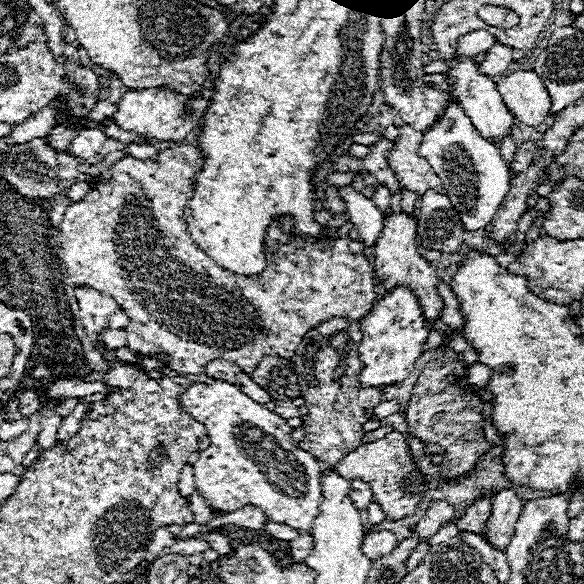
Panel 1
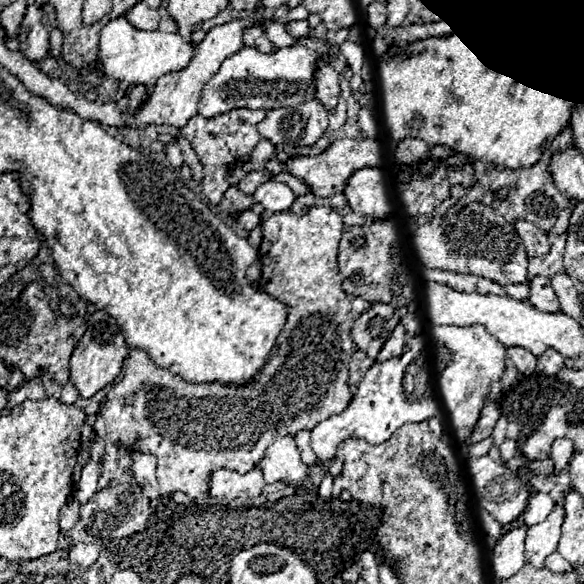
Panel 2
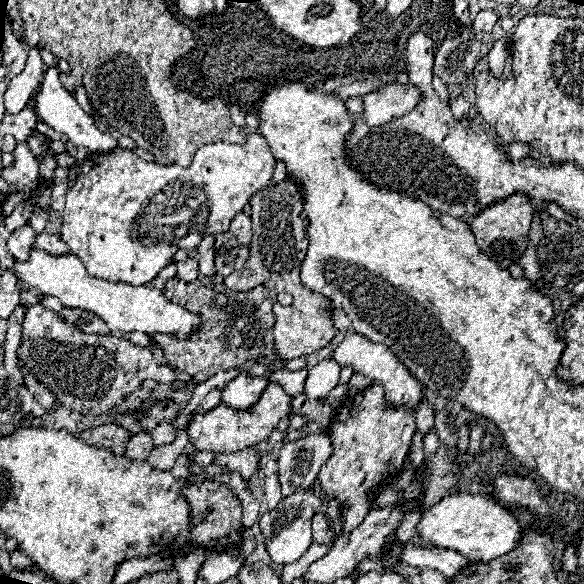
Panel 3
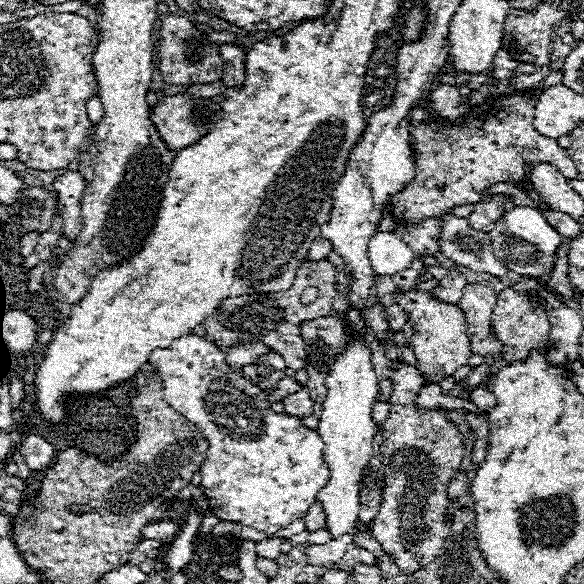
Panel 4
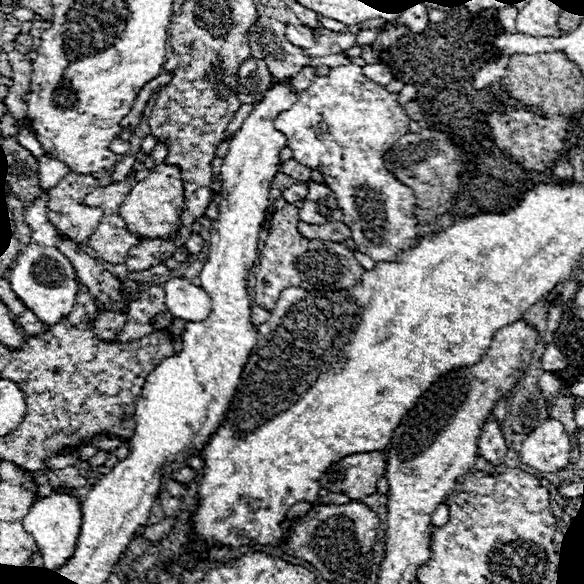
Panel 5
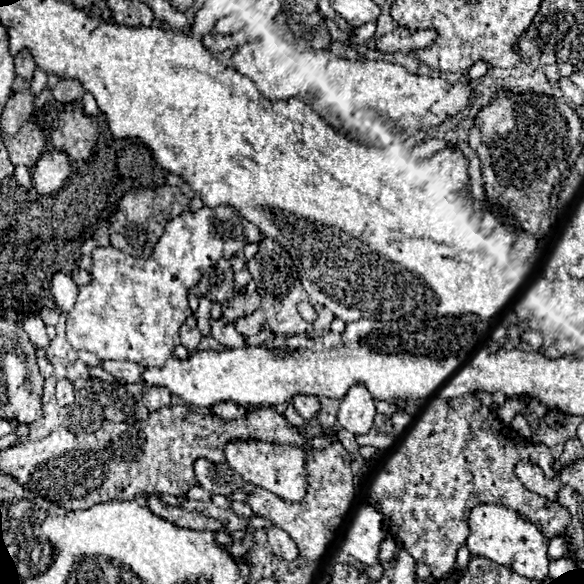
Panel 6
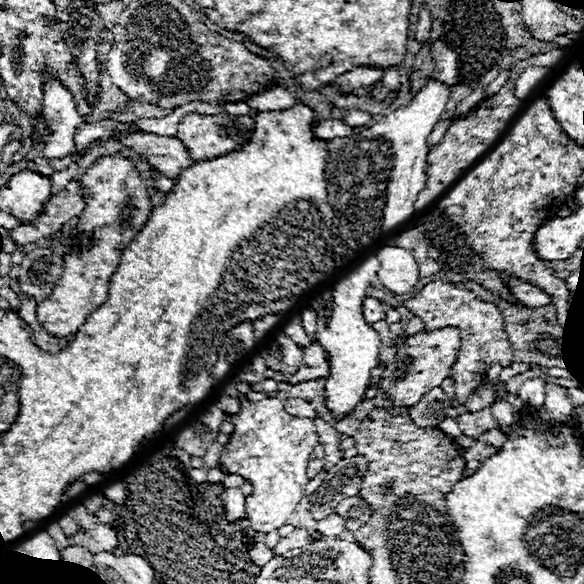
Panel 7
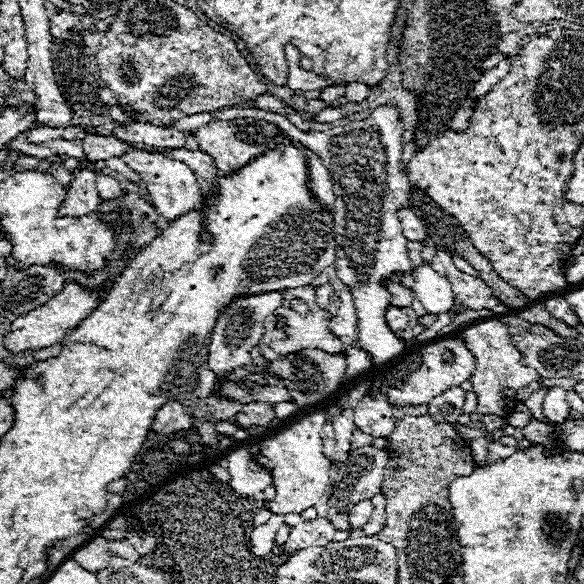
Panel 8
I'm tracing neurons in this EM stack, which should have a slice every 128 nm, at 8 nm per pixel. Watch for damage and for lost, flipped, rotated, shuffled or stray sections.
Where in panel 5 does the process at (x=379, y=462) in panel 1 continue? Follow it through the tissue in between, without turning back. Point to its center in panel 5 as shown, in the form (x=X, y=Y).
(x=194, y=109)

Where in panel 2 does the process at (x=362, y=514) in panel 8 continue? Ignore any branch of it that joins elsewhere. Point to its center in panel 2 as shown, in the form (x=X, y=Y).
(x=550, y=363)

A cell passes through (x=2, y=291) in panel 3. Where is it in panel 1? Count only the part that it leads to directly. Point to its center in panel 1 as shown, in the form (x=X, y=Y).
(x=375, y=544)

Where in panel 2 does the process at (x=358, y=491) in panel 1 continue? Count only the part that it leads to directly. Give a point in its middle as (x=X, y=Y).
(x=470, y=282)

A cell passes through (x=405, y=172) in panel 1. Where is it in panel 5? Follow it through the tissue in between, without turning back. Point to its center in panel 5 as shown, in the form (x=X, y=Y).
(x=76, y=385)

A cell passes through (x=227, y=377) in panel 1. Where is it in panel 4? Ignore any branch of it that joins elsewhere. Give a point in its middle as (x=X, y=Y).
(x=239, y=355)

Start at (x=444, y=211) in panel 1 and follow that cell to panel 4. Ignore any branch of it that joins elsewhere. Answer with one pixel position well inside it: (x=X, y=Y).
(x=467, y=246)

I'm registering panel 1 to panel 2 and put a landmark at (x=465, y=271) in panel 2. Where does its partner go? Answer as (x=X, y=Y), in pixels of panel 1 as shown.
(x=378, y=479)

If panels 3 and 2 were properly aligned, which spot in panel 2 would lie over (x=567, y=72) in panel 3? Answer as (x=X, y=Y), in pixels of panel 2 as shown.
(x=12, y=490)

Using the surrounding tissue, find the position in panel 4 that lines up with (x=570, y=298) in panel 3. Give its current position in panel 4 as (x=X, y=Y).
(x=234, y=31)

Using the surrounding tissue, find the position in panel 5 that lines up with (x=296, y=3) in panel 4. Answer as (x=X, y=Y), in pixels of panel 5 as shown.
(x=234, y=583)

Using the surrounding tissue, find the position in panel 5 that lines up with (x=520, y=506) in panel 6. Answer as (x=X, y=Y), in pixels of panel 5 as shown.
(x=10, y=430)

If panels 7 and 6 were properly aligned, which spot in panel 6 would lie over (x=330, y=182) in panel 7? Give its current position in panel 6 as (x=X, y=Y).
(x=447, y=312)

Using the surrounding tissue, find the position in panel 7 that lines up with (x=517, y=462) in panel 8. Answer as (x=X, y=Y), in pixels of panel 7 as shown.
(x=514, y=469)

